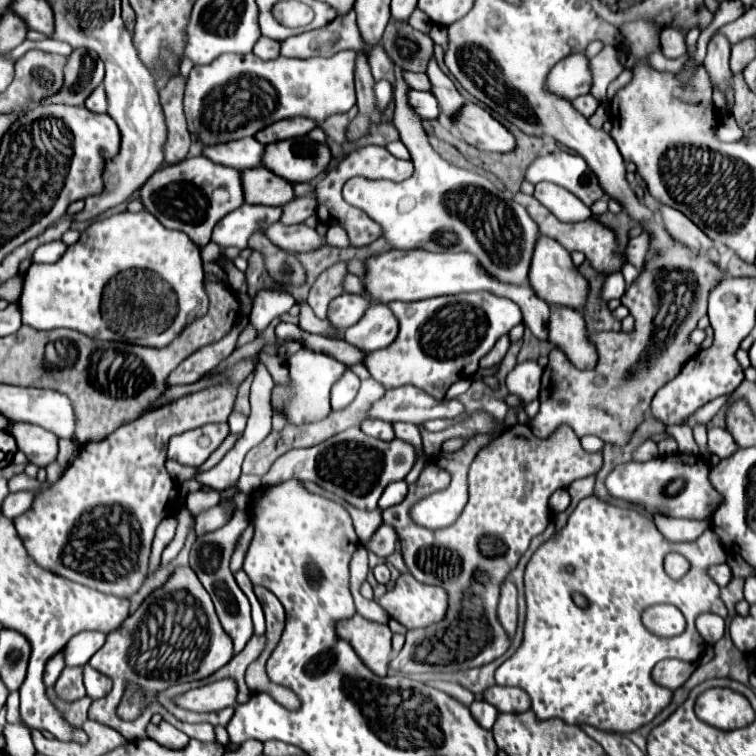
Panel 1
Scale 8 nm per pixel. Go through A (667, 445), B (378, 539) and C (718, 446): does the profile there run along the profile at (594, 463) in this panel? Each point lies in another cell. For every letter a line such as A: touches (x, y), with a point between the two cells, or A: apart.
A: apart
B: touches (394, 529)
C: apart

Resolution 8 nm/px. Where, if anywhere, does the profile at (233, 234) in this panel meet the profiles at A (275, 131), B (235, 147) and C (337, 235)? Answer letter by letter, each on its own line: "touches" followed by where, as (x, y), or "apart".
A: apart
B: apart
C: apart

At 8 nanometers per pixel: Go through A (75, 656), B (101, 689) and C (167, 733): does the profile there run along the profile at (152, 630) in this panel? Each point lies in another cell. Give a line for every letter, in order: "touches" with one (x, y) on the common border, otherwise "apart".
A: touches (97, 650)
B: touches (99, 671)
C: touches (177, 728)

